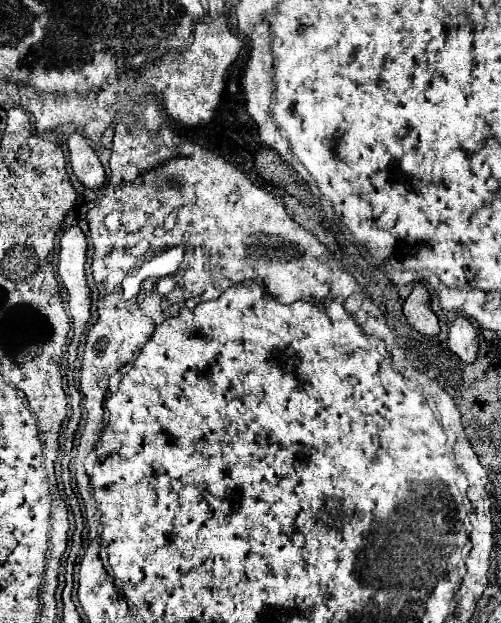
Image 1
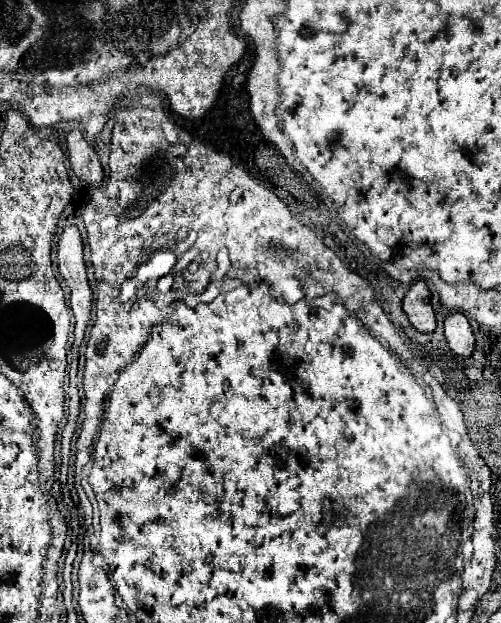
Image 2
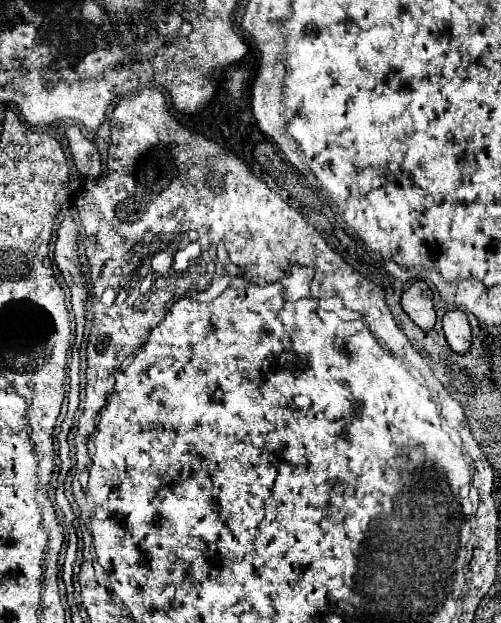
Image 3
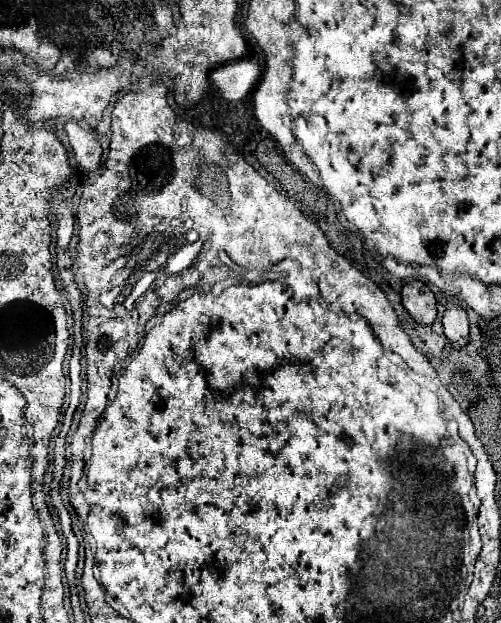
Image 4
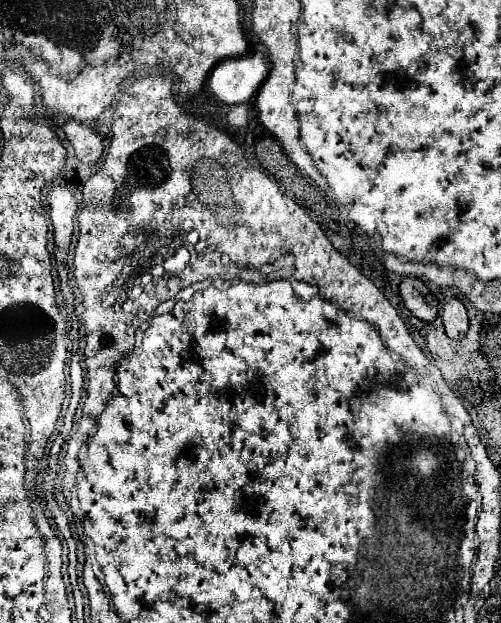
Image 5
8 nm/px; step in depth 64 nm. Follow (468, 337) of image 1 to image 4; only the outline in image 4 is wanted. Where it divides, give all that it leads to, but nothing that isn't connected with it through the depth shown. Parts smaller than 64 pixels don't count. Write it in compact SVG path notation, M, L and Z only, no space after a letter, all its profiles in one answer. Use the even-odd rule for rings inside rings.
M450 306L442 318L444 334L454 344L454 348L462 348L468 344L468 316L462 306Z

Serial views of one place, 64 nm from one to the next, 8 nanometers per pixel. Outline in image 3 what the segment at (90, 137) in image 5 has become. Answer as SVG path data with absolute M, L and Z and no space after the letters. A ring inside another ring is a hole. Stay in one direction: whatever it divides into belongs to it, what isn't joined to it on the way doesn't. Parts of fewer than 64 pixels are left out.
M70 126L66 132L72 160L80 176L96 180L102 174L102 164L100 164L100 154L96 144L80 130L80 126Z

